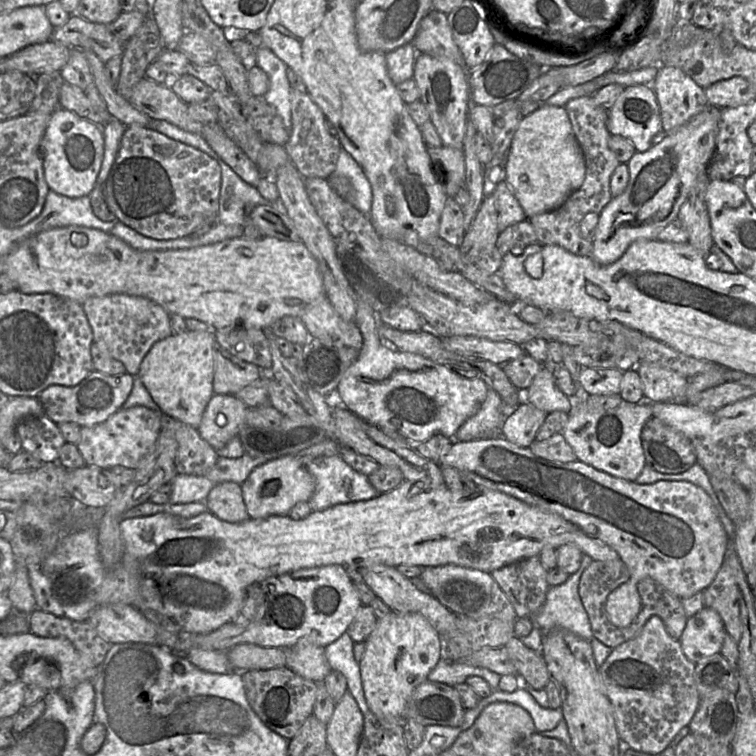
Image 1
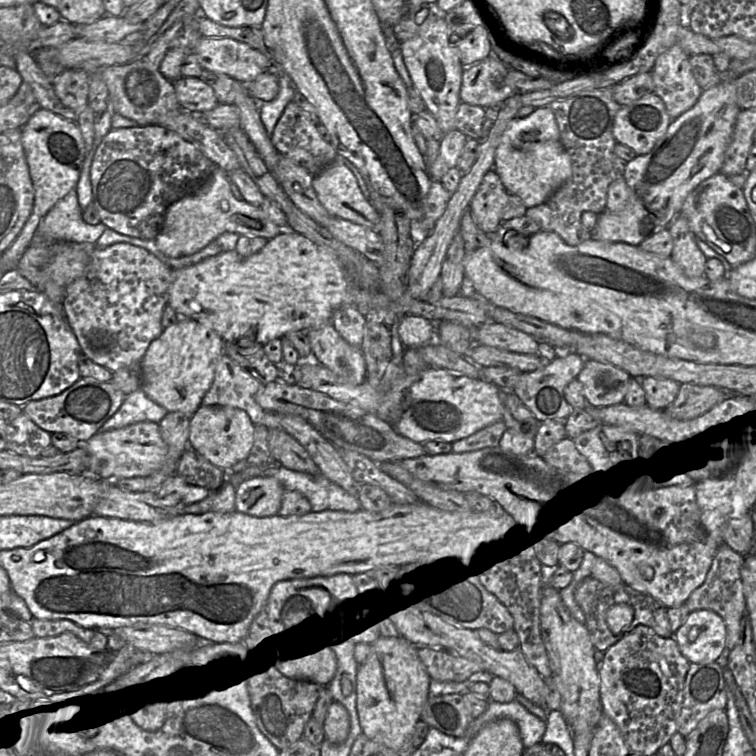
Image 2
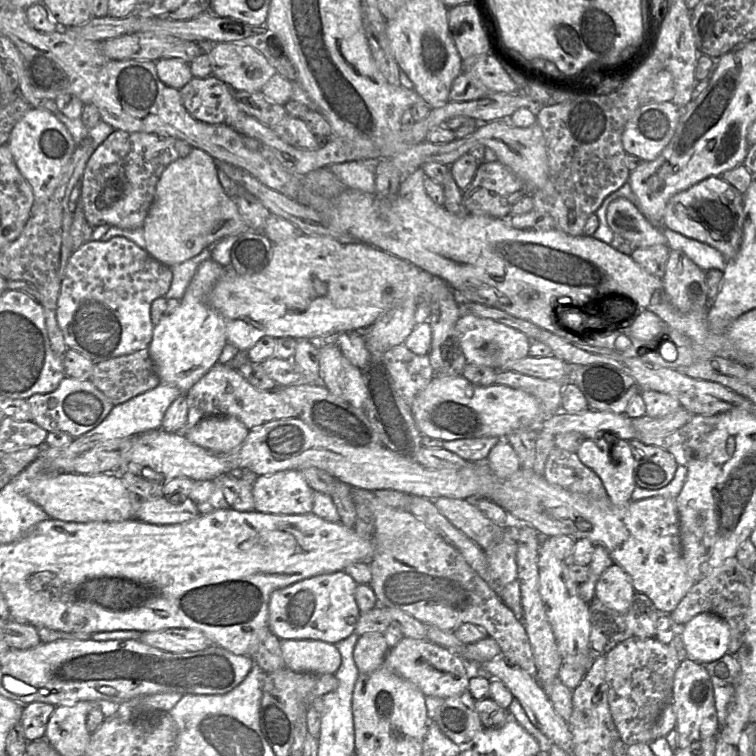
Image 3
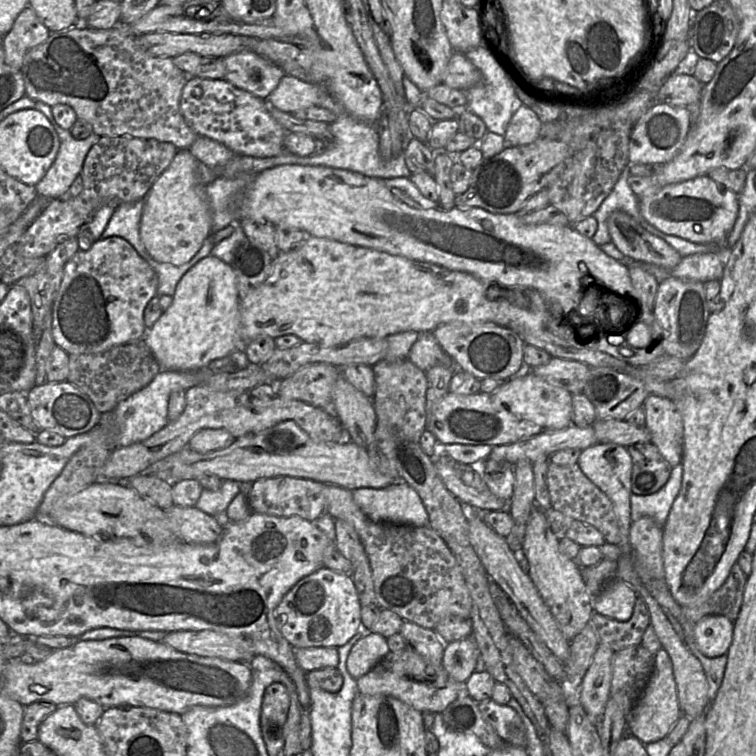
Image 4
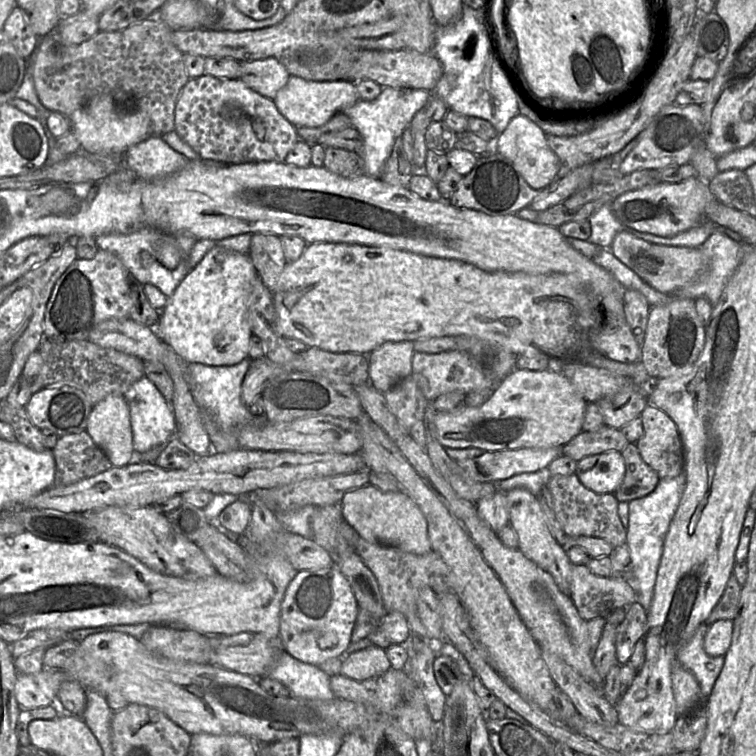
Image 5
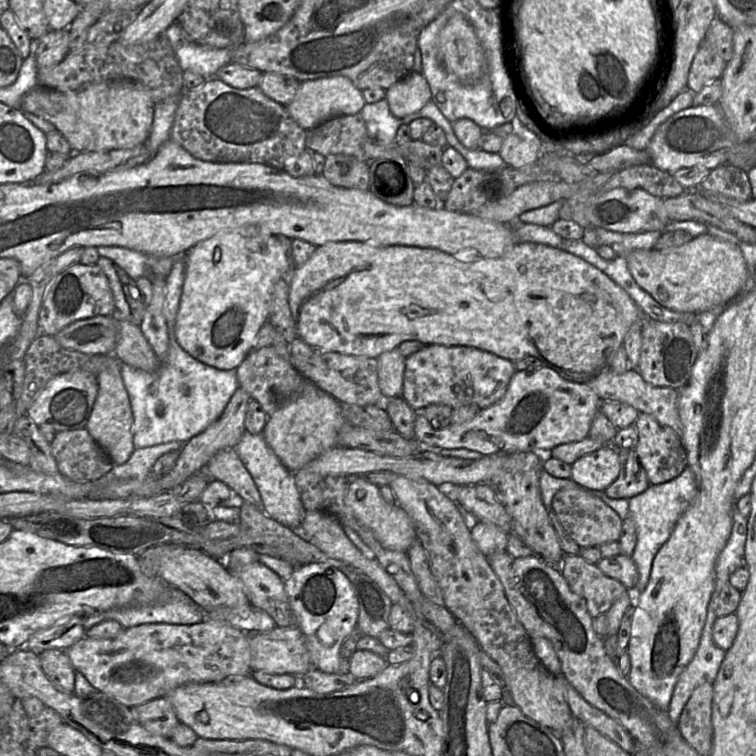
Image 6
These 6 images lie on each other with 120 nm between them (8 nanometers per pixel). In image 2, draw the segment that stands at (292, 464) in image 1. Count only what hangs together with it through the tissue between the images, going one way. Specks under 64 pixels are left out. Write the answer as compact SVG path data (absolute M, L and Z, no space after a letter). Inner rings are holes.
M255 476L236 486L235 510L255 517L279 515L284 486L272 476Z

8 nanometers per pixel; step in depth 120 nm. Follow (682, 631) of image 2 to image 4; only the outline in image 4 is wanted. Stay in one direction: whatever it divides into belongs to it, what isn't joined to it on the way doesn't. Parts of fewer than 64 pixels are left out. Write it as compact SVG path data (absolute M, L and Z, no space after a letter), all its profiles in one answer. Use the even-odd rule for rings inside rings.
M706 615L693 625L699 651L709 658L726 654L733 640L734 621L723 615Z

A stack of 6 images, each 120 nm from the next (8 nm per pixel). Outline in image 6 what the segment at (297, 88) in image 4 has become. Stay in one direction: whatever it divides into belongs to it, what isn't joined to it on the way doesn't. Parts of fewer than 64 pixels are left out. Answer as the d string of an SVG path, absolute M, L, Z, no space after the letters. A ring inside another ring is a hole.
M335 76L300 82L294 99L284 107L290 117L307 131L332 117L357 114L364 105L362 91L355 87L348 78Z

